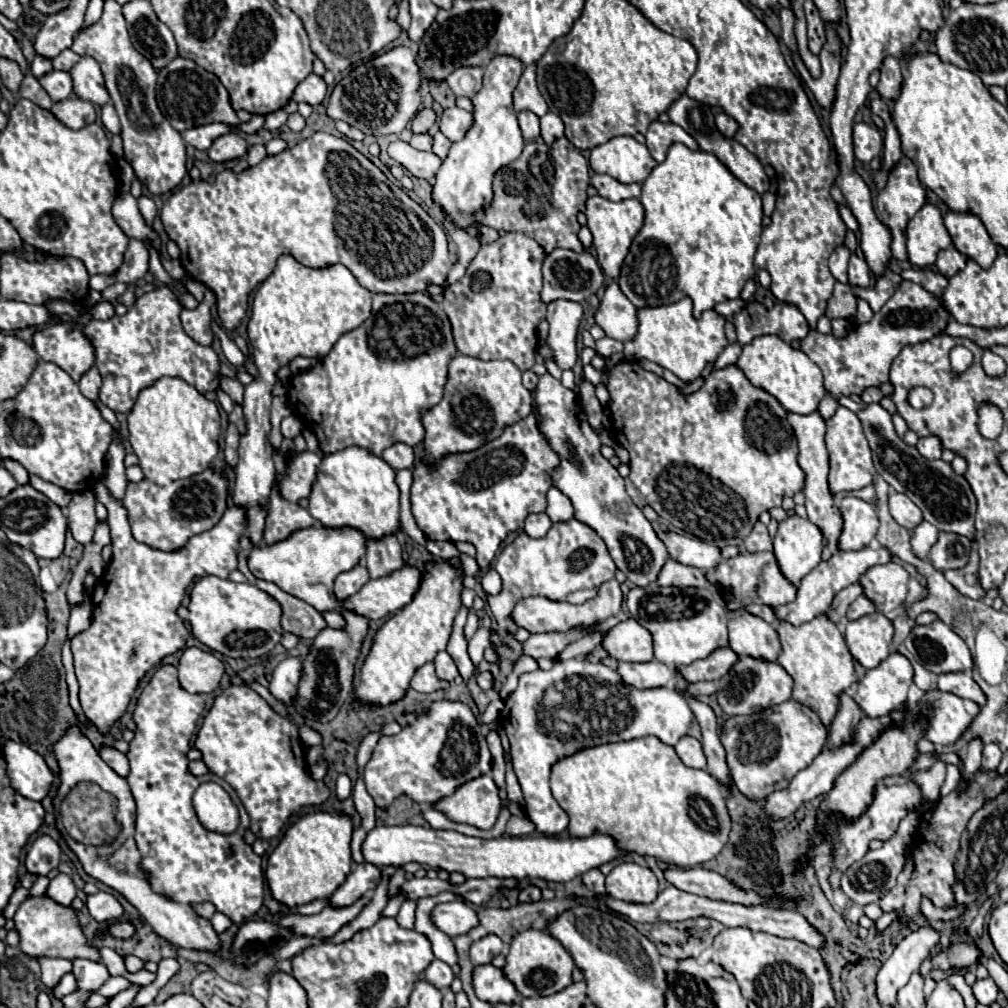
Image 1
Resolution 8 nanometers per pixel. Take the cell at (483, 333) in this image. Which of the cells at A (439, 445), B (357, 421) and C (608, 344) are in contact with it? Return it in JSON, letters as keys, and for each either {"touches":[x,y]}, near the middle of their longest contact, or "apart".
{"A":{"touches":[492,359]},"B":{"touches":[450,326]},"C":"apart"}

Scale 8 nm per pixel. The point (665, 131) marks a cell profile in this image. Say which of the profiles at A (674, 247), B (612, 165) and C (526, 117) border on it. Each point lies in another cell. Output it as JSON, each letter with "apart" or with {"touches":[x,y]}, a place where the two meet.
{"A":{"touches":[672,144]},"B":{"touches":[650,154]},"C":"apart"}

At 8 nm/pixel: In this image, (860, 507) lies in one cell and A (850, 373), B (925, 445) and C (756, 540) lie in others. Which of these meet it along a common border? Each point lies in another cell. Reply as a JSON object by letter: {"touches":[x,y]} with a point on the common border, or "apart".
{"A":"apart","B":"apart","C":"apart"}

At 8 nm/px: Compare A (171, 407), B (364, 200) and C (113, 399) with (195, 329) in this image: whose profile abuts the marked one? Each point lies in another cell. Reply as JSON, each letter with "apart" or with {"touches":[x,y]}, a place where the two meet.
{"A":"apart","B":{"touches":[214,294]},"C":{"touches":[187,333]}}

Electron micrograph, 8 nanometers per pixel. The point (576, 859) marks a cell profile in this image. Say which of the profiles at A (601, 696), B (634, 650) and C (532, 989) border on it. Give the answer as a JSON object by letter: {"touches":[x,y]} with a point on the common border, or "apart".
{"A":{"touches":[549,835]},"B":"apart","C":"apart"}

